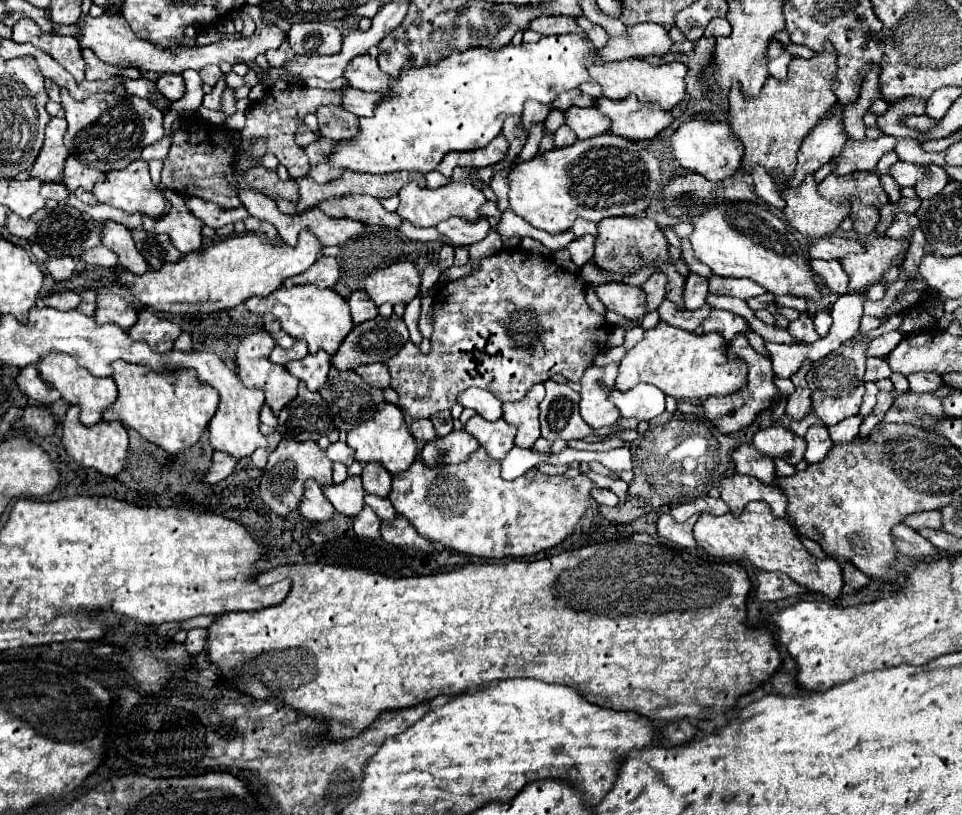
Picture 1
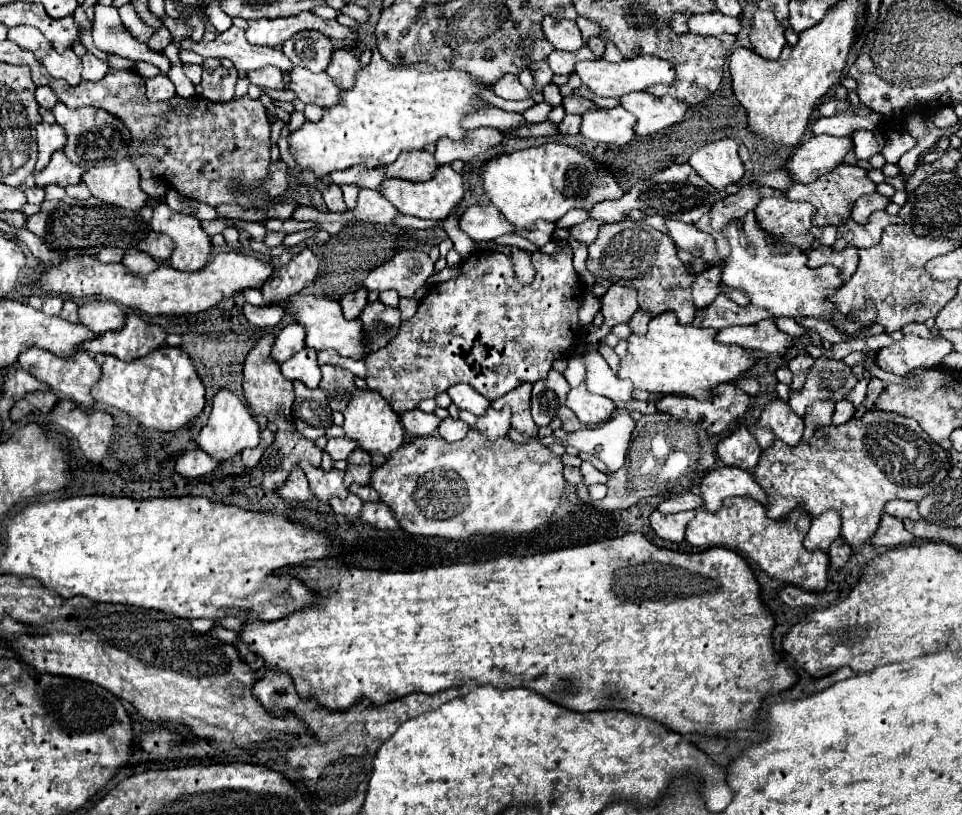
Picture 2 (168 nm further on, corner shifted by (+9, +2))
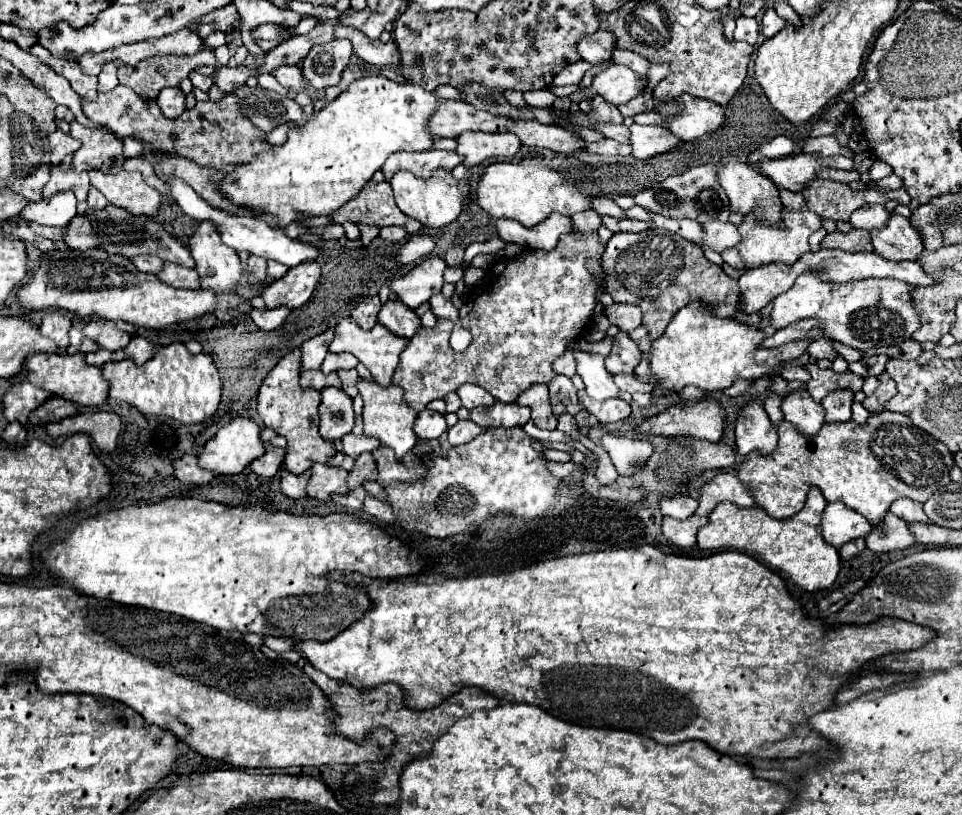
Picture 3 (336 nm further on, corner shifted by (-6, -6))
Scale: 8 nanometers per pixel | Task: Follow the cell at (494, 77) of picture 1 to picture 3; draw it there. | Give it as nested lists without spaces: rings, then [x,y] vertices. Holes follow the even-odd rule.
[[[371,75],[353,81],[347,93],[339,95],[327,107],[323,107],[305,127],[289,129],[287,143],[273,147],[273,151],[261,153],[247,165],[239,165],[233,173],[225,175],[223,181],[215,183],[217,189],[227,195],[233,203],[271,213],[279,219],[279,225],[297,221],[299,215],[329,215],[341,205],[351,201],[385,163],[391,153],[397,151],[429,151],[435,143],[427,123],[437,113],[441,97],[437,91],[427,91],[415,83],[397,83],[383,75]]]

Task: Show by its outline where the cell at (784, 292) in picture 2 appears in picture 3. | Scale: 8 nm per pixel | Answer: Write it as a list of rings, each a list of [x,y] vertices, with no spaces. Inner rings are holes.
[[[809,269],[801,273],[793,287],[771,301],[771,325],[785,329],[801,319],[819,319],[825,337],[847,347],[865,351],[899,345],[919,327],[919,317],[911,309],[911,285],[891,279],[859,279],[847,283],[823,281],[823,271]],[[855,313],[855,317],[851,317]]]

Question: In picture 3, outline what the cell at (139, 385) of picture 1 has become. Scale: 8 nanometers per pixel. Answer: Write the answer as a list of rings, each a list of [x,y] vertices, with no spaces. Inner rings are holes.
[[[183,343],[161,347],[145,365],[135,365],[129,359],[109,361],[103,365],[103,375],[109,381],[111,399],[125,401],[143,415],[165,415],[185,425],[211,417],[221,401],[221,379],[211,355],[193,355]]]

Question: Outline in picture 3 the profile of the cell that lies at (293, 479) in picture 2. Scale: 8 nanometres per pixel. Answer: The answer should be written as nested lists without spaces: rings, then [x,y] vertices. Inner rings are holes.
[[[305,471],[303,475],[293,475],[293,473],[285,473],[281,475],[281,491],[291,497],[291,499],[301,499],[301,497],[307,497],[307,483],[309,483],[309,477],[311,473]]]

